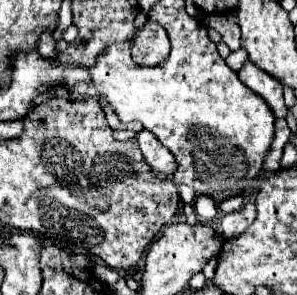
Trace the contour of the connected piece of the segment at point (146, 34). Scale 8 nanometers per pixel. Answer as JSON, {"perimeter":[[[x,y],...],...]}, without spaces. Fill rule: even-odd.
{"perimeter":[[[148,20],[132,40],[132,60],[138,66],[160,66],[170,54],[168,32],[158,24]]]}

